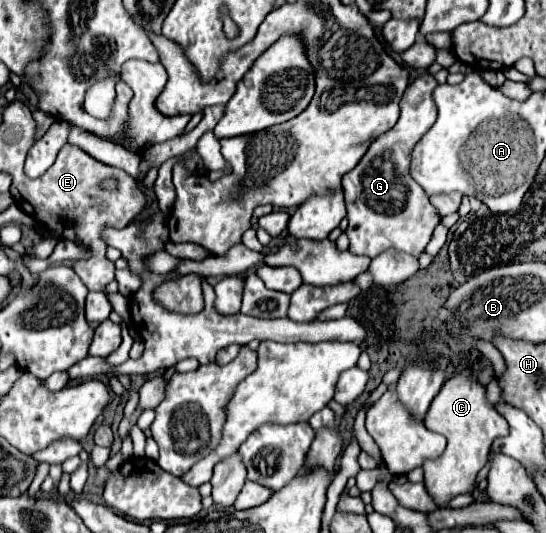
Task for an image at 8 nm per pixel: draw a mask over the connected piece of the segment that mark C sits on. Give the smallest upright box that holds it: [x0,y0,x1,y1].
[424,374,506,508]

